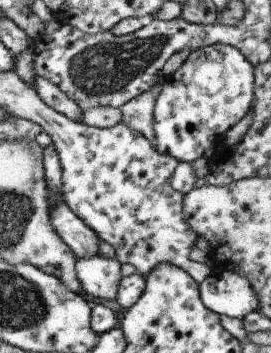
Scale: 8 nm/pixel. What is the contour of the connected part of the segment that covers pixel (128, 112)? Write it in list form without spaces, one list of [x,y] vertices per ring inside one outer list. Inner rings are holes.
[[[160,76],[160,81],[152,86],[152,90],[148,90],[145,94],[134,98],[133,101],[121,107],[123,122],[128,124],[130,128],[142,132],[154,144],[154,147],[156,147],[154,110],[156,100],[160,96],[160,92],[162,92],[165,78],[164,76]]]

